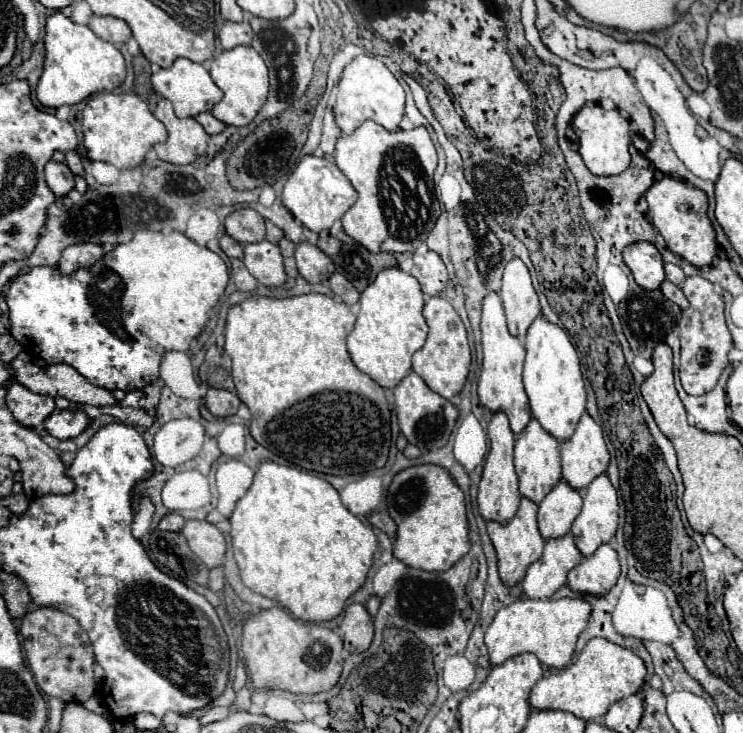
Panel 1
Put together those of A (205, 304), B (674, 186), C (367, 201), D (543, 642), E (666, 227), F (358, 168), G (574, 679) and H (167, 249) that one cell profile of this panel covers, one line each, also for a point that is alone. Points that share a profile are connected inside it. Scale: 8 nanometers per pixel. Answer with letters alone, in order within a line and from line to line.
A H
B E
C F
D
G

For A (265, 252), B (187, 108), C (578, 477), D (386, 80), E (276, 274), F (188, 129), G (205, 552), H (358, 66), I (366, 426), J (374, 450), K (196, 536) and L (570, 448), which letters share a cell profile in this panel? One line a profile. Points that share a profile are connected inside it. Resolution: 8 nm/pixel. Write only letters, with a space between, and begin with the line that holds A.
A E
B
C L
D H
F
G K
I J

